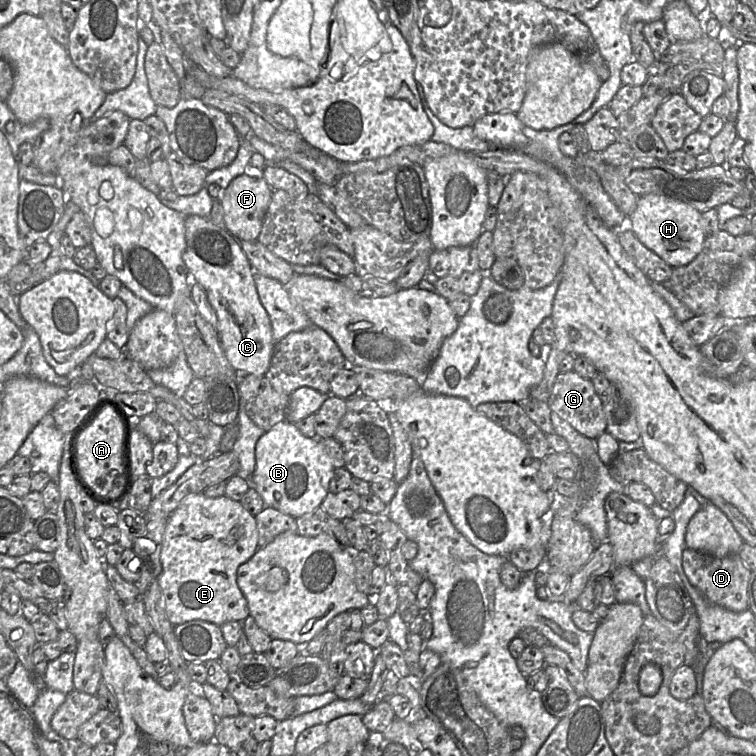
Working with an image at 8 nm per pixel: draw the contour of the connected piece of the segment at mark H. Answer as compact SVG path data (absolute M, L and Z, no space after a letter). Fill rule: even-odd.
M647 194L639 196L635 211L627 216L628 228L639 241L672 268L689 264L702 250L707 236L702 213L675 199Z

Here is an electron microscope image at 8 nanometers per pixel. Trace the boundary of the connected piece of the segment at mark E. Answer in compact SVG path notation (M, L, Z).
M203 493L184 498L168 518L160 553L162 572L158 584L169 621L174 626L192 620L202 620L219 626L230 621L243 622L250 614L247 600L237 584L237 569L258 549L256 519L239 501L225 495L206 497Z

